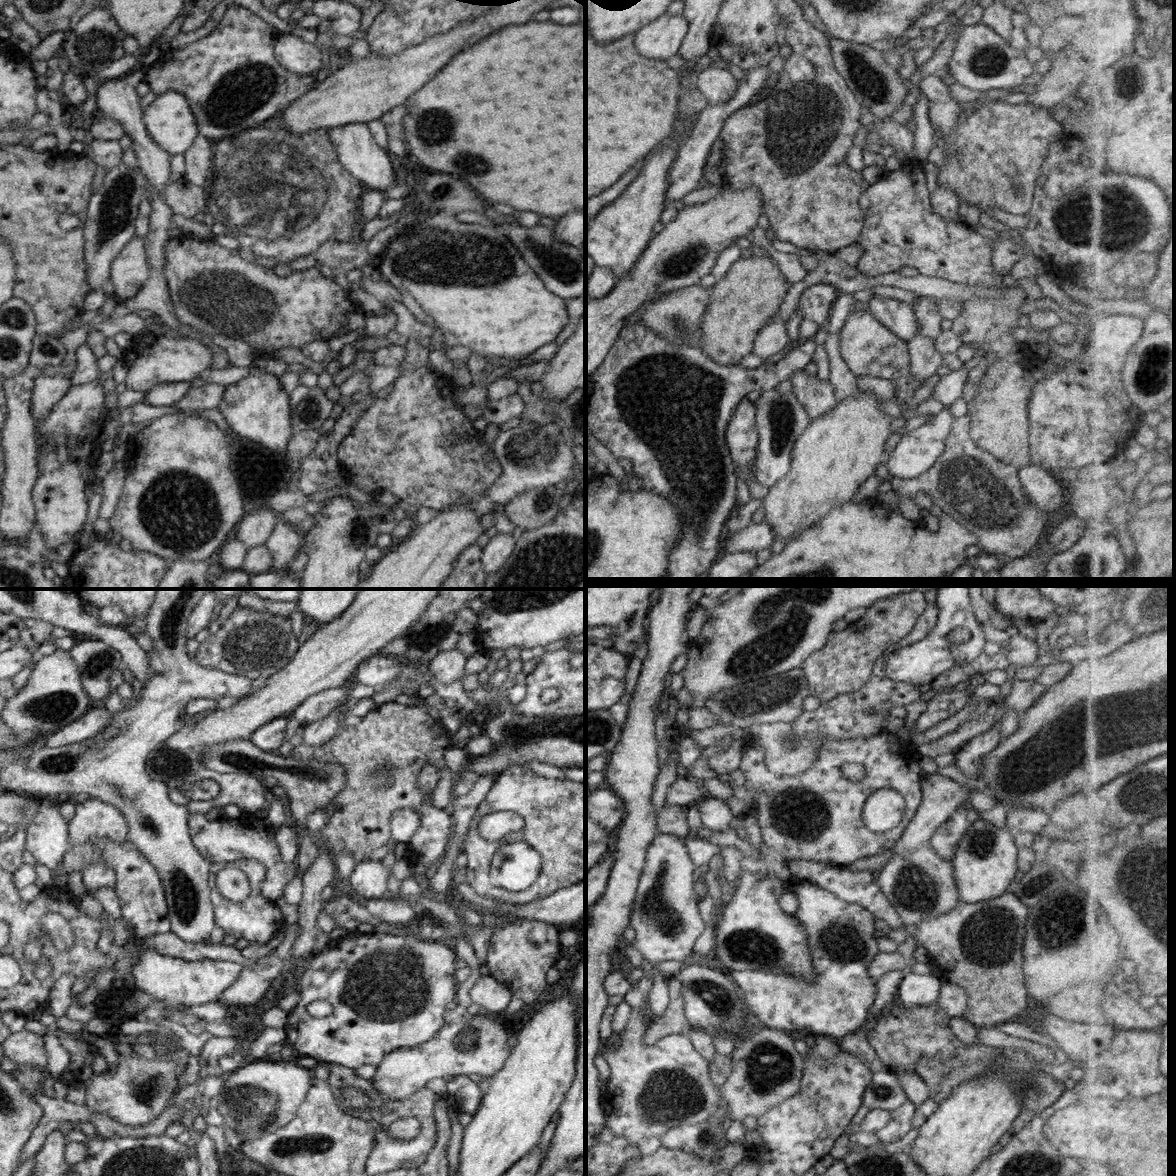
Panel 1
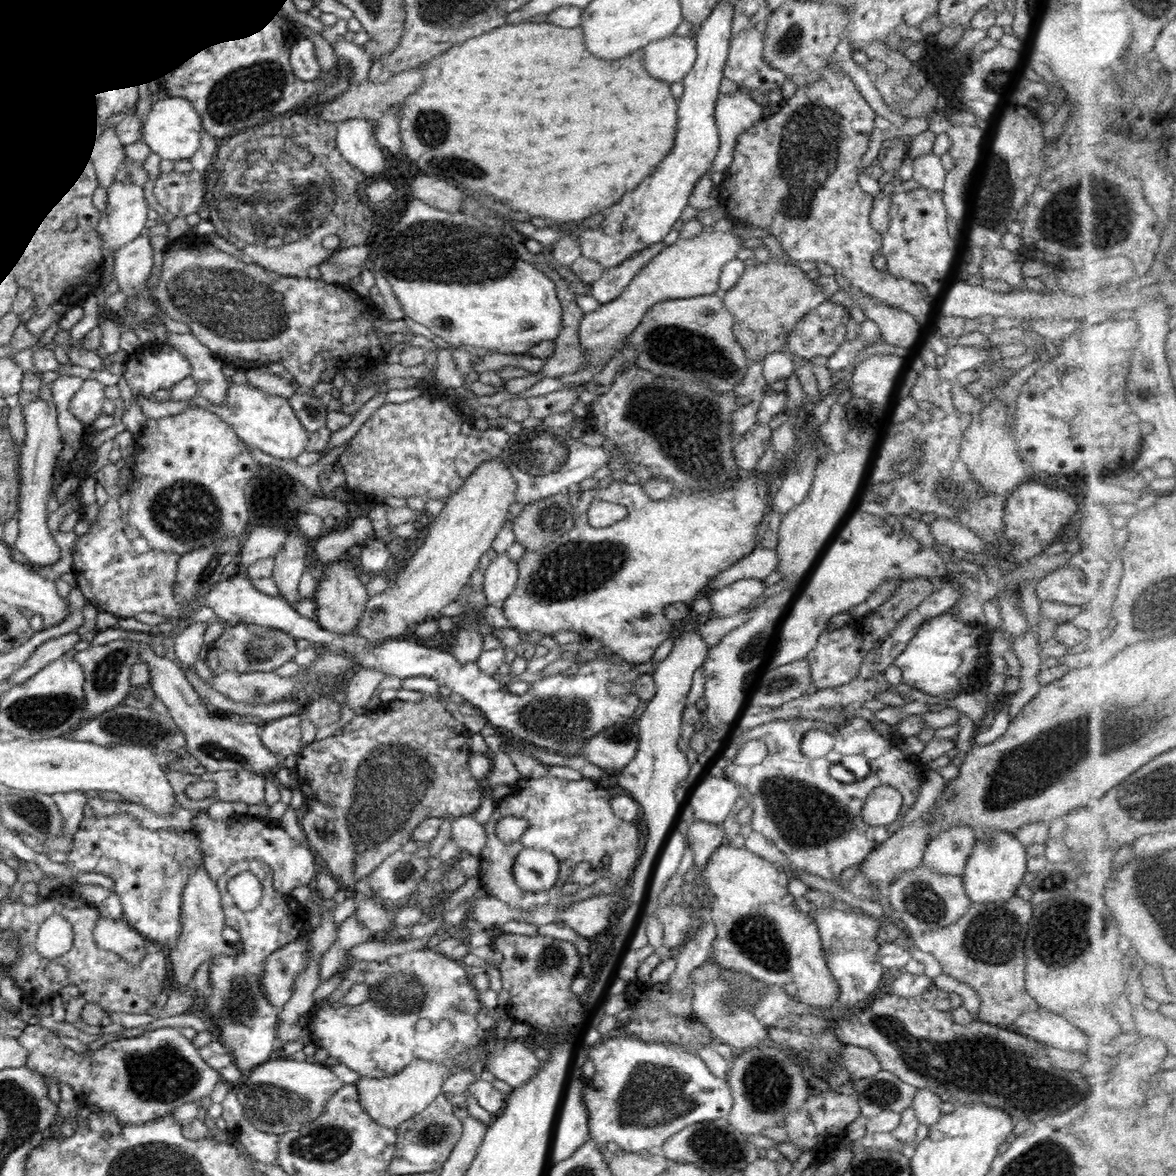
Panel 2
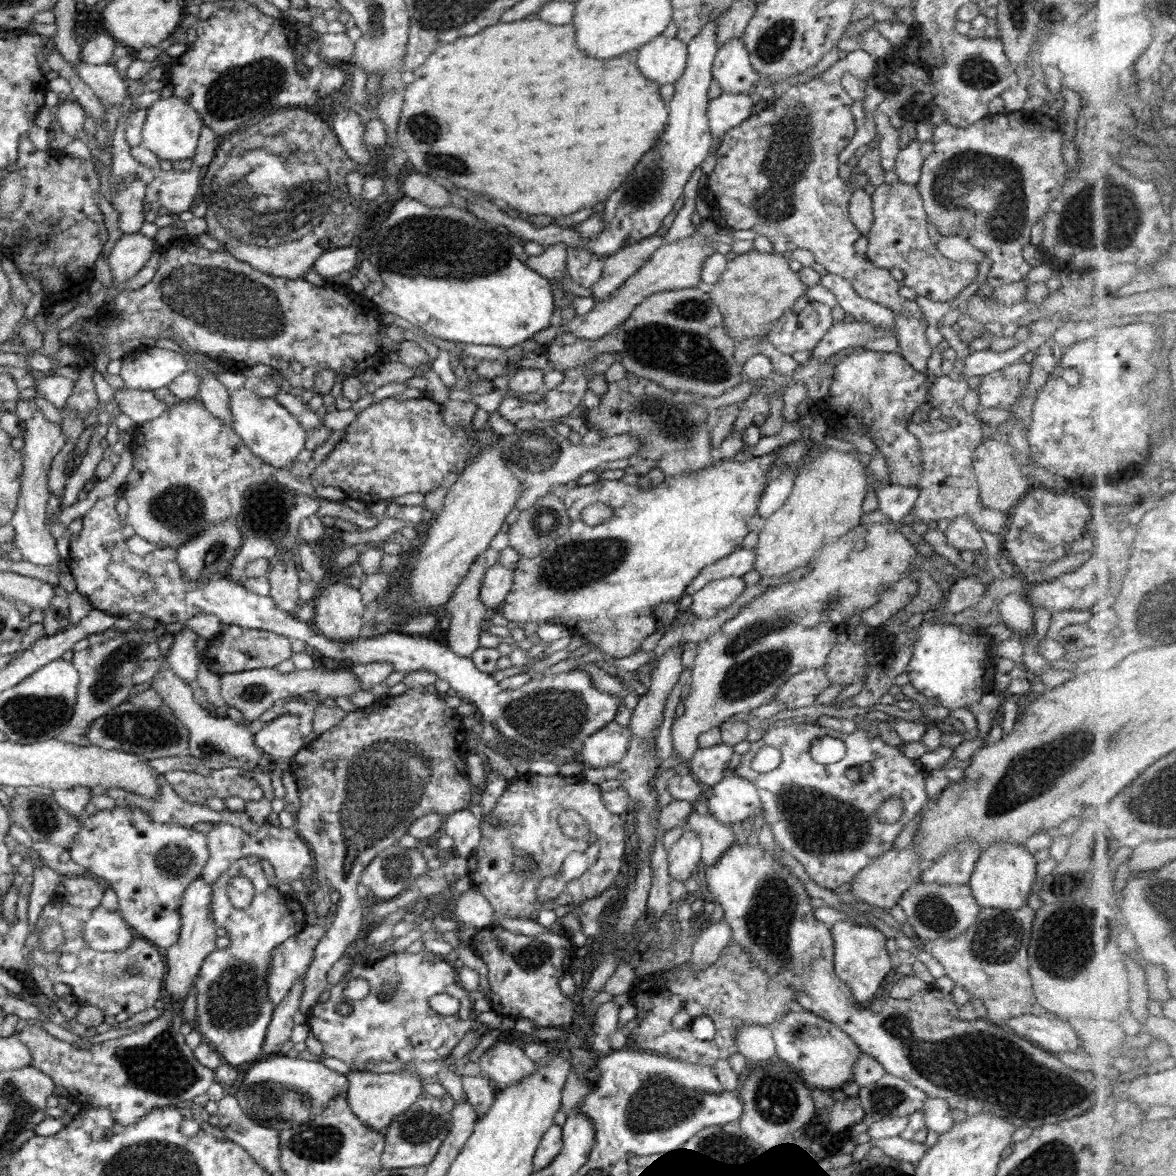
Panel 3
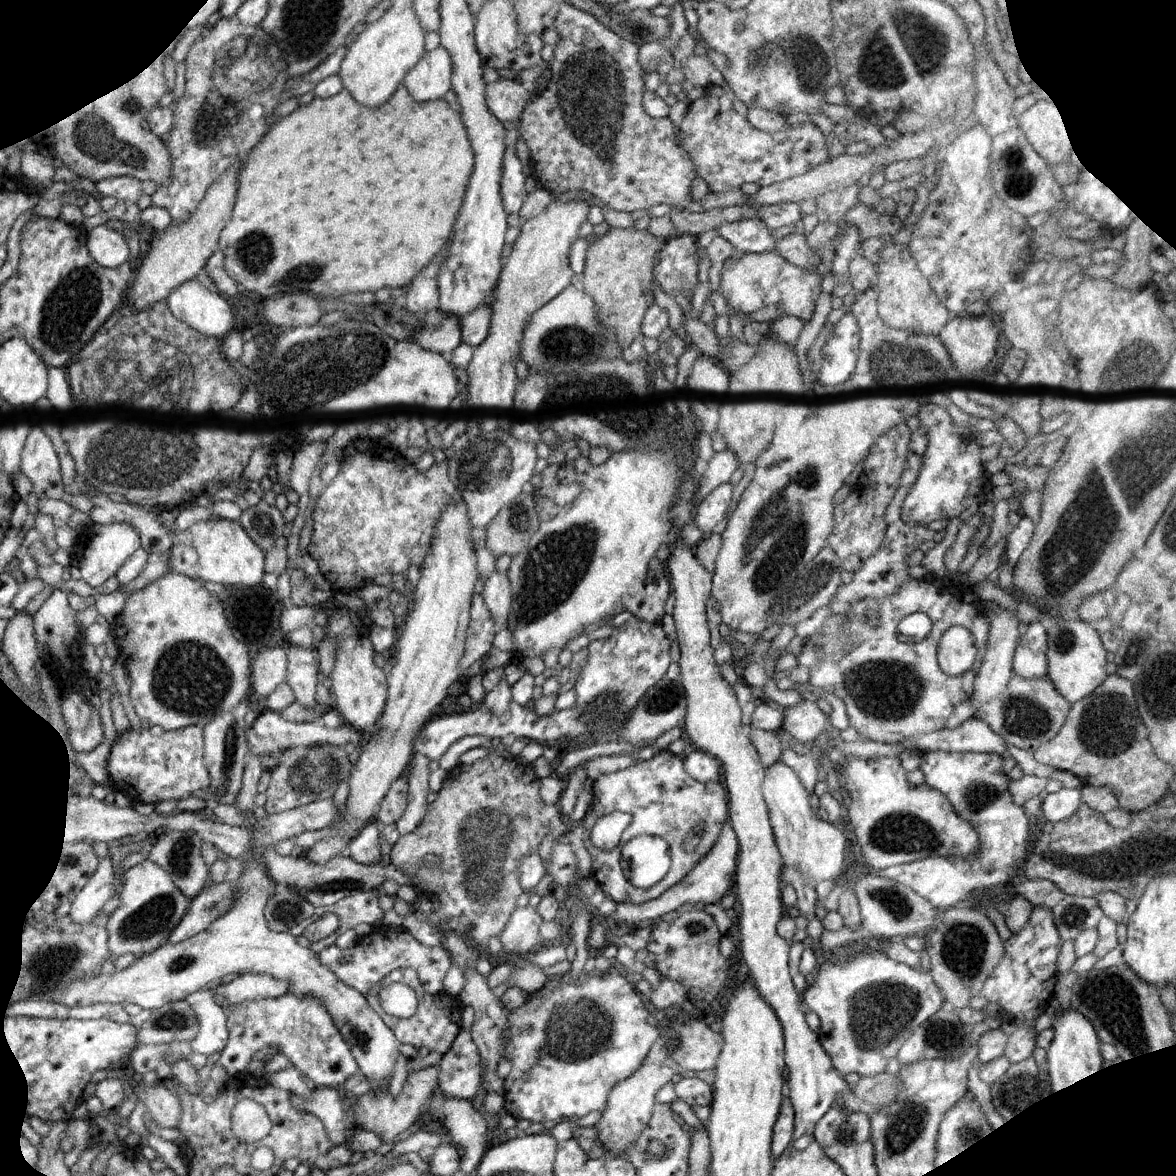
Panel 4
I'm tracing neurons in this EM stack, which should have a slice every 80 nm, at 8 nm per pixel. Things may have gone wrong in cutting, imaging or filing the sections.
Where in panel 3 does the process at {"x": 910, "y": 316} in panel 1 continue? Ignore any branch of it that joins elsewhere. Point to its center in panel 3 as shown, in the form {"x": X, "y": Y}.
{"x": 864, "y": 311}

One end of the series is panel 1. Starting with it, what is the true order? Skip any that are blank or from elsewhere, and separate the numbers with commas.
1, 4, 2, 3

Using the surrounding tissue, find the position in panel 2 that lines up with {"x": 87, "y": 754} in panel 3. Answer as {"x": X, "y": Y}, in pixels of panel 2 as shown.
{"x": 89, "y": 755}

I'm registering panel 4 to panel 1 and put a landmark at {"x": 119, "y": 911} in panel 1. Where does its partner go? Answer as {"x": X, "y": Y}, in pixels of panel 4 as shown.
{"x": 303, "y": 1071}

